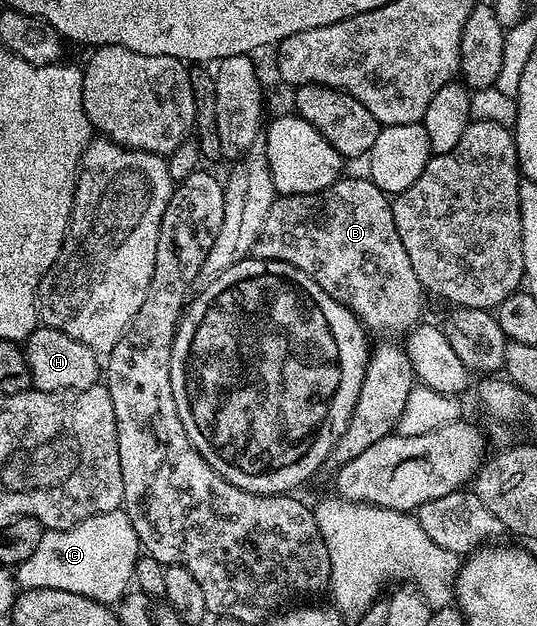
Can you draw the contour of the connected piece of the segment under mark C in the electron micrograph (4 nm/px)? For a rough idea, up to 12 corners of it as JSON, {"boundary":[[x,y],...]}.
{"boundary":[[122,508],[43,531],[23,589],[117,605],[138,535]]}

